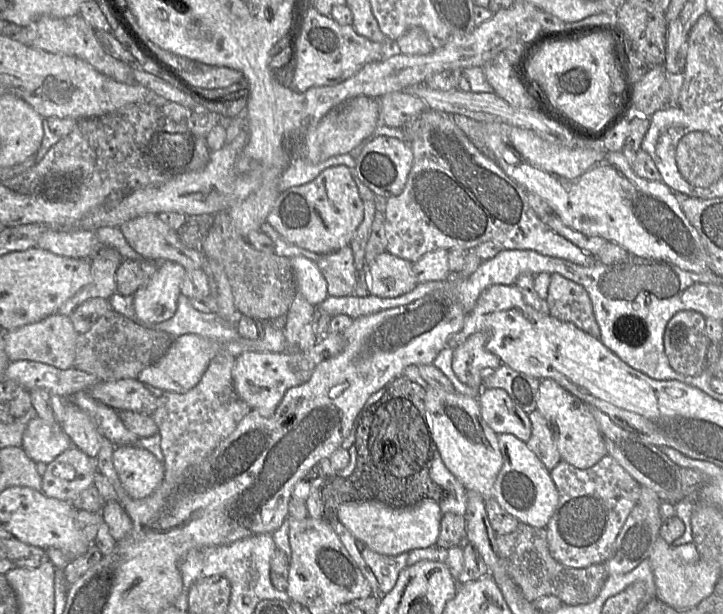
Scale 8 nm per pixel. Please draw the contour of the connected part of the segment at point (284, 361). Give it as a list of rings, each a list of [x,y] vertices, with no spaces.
[[[328,333],[306,353],[246,351],[236,358],[233,383],[238,396],[264,417],[271,417],[286,391],[305,383],[322,361],[338,355],[346,342],[341,333]]]

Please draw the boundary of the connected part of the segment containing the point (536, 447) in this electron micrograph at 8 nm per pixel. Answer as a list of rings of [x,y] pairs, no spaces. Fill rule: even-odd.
[[[539,411],[529,414],[532,426],[530,439],[526,442],[528,448],[539,458],[547,470],[551,472],[562,460],[553,433]]]

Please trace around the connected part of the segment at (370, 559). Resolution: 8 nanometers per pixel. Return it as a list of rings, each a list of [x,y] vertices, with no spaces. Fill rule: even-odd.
[[[358,540],[357,545],[365,562],[377,578],[380,593],[390,592],[394,588],[400,572],[407,566],[408,553],[387,556],[371,550]]]

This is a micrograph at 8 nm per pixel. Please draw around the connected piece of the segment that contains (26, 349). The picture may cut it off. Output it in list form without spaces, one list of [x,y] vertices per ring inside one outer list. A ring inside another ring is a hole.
[[[53,314],[13,331],[4,331],[5,352],[10,362],[30,360],[59,368],[73,367],[79,333],[69,317]]]

